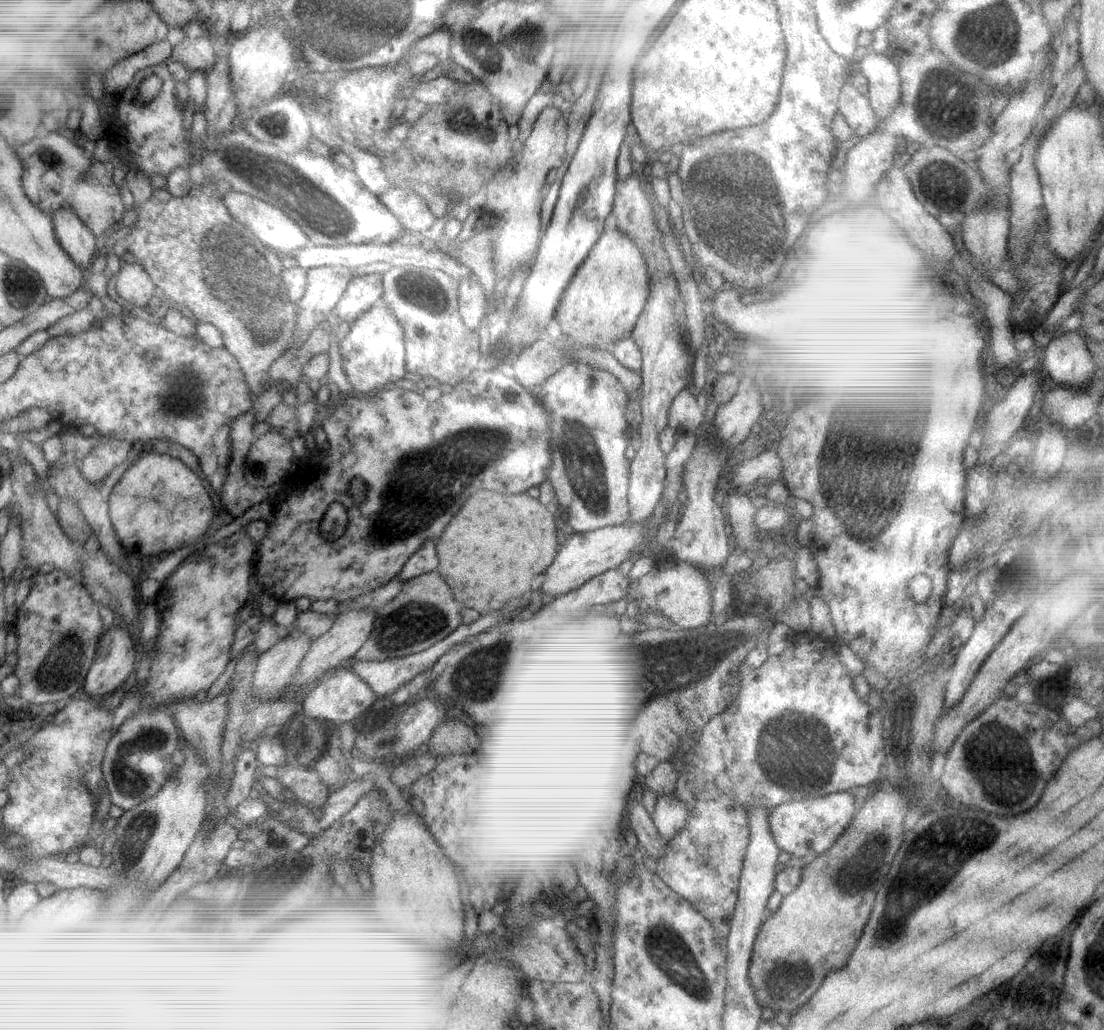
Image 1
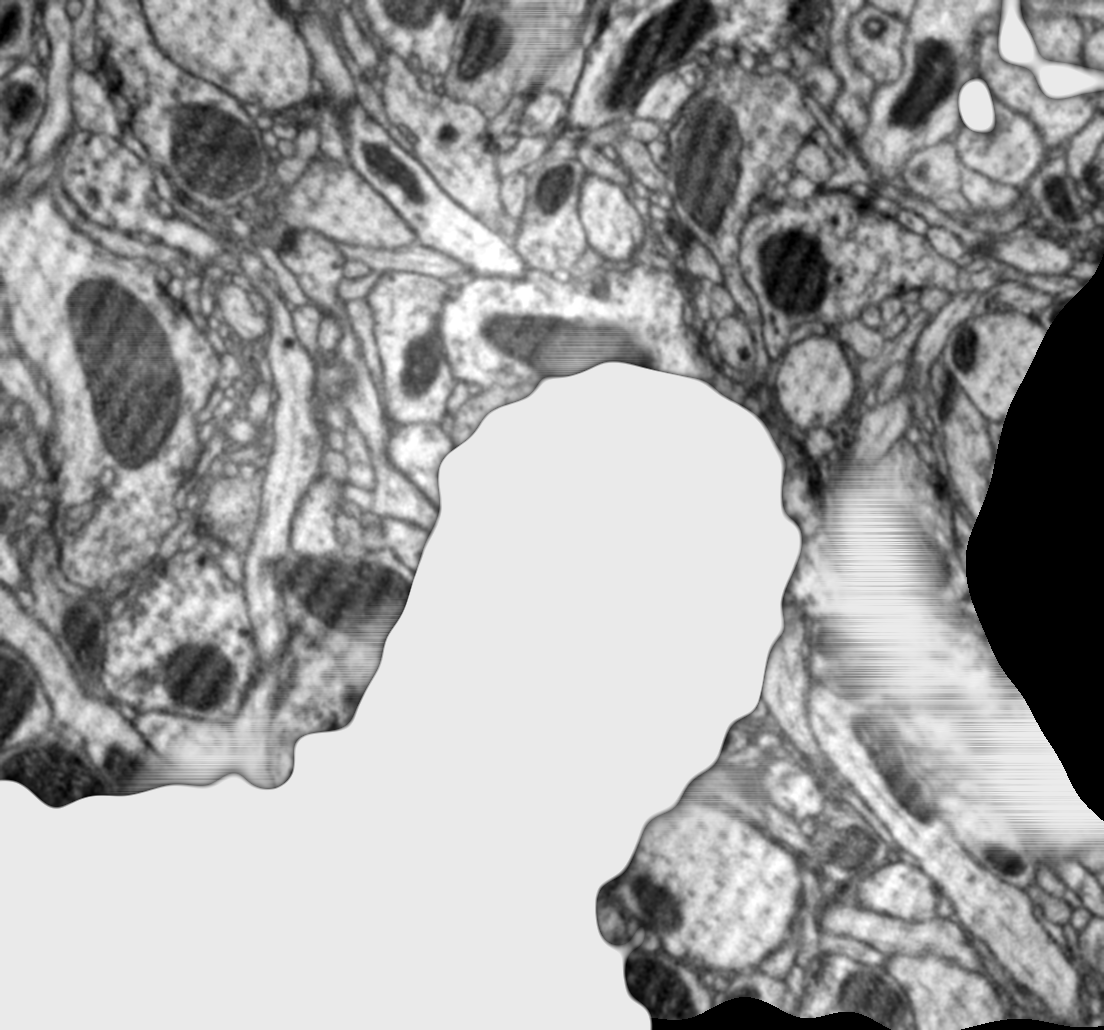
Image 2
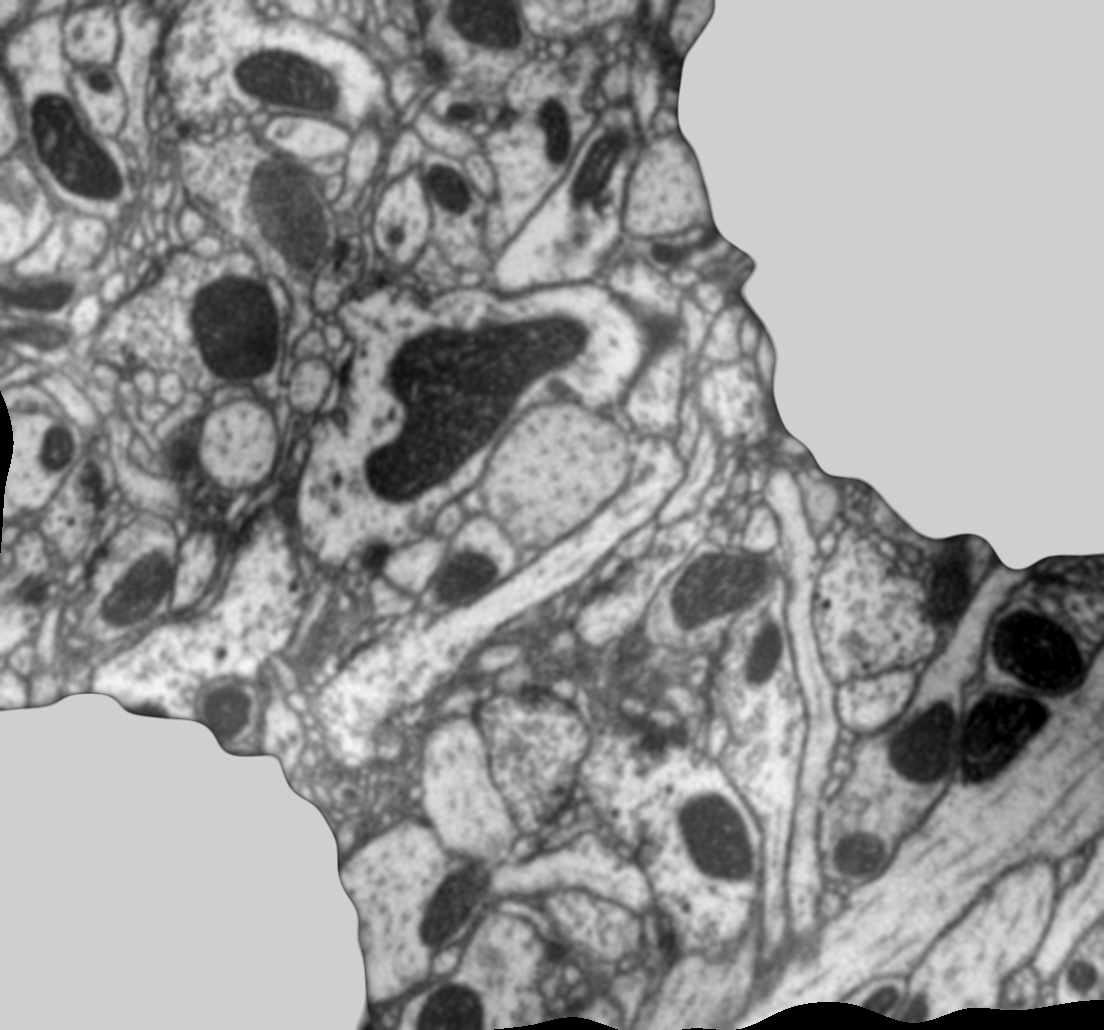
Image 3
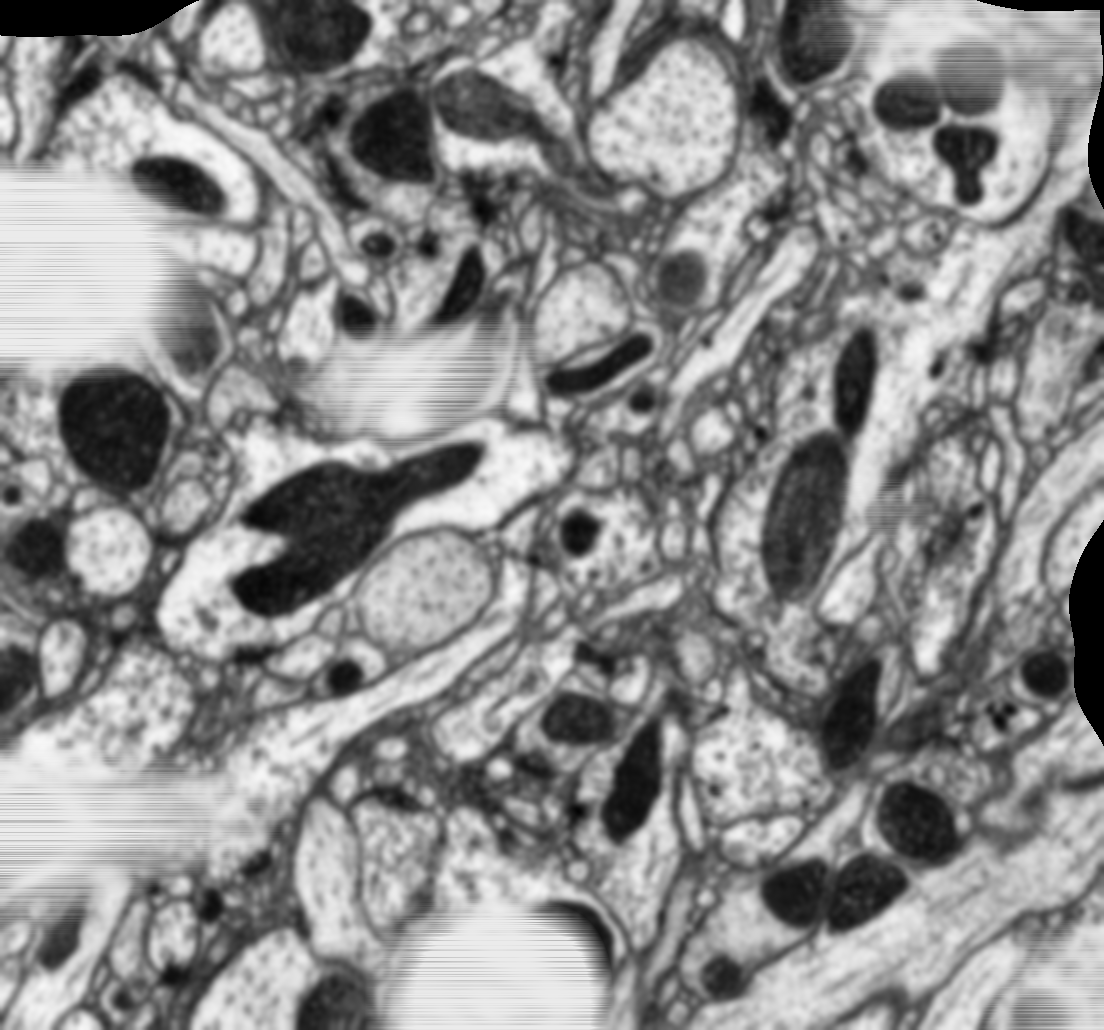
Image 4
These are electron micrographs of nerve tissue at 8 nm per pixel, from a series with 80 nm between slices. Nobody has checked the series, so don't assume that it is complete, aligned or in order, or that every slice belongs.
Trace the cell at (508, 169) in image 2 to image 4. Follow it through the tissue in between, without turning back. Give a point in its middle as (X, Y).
(293, 183)

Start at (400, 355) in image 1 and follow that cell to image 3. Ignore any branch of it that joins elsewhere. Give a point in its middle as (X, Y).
(402, 224)

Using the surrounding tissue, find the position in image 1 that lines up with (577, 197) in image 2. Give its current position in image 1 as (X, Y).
(403, 307)

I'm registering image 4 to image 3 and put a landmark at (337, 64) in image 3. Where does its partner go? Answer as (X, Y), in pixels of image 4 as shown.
(241, 180)

